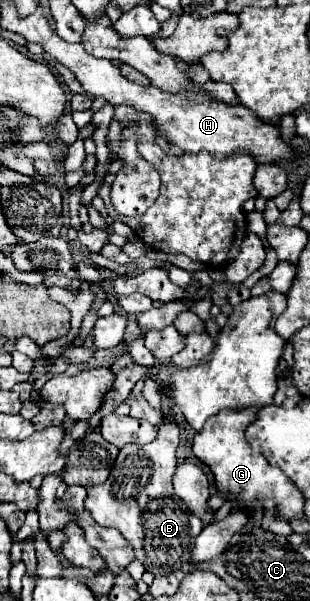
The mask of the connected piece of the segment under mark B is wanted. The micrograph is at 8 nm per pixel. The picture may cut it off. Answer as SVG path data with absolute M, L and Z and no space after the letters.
M160 409L162 435L146 445L124 445L116 457L110 477L102 485L88 485L84 507L102 527L114 527L134 547L136 559L154 575L168 575L190 561L202 521L190 513L186 503L174 495L172 477L176 471L176 447L180 429L172 415Z

